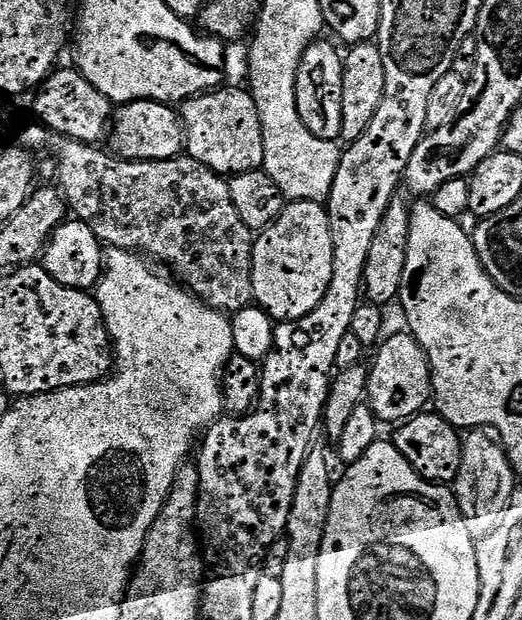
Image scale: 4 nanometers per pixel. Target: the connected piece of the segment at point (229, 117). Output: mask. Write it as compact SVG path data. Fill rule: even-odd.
M218 88L190 98L183 106L183 125L188 157L202 162L222 176L259 170L265 164L265 145L259 108L248 89Z

